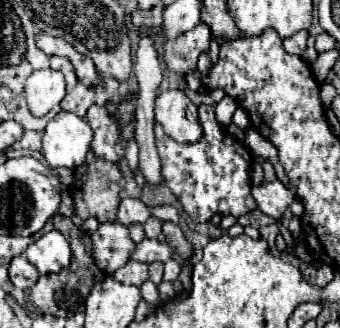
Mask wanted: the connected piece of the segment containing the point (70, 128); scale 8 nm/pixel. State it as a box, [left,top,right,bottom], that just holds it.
[42,111,92,169]

